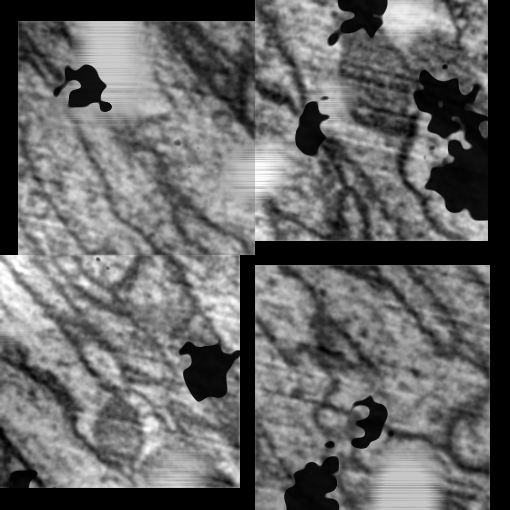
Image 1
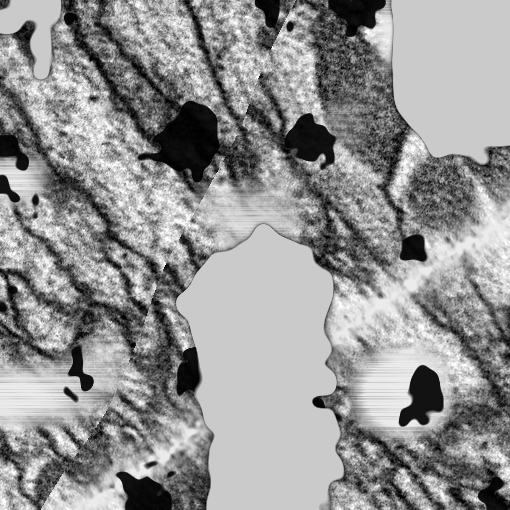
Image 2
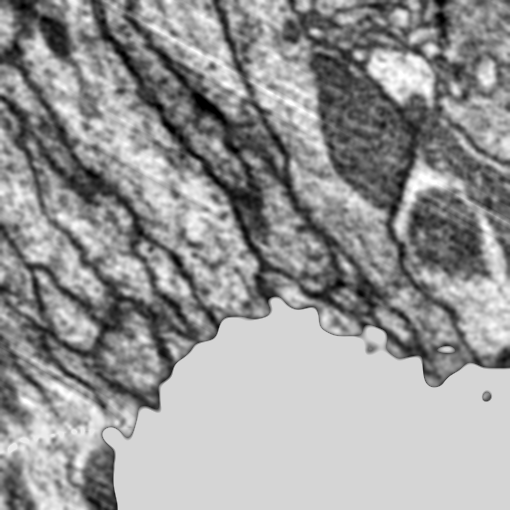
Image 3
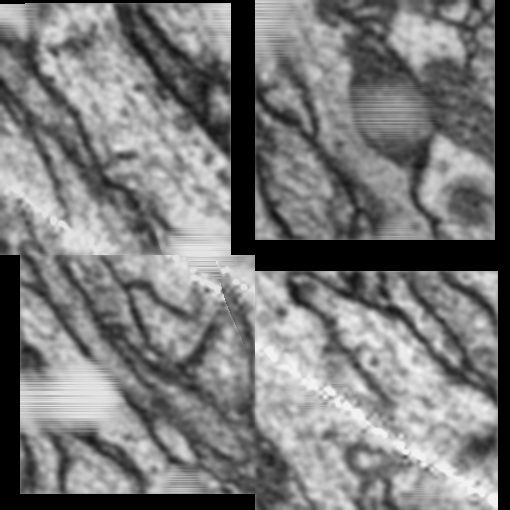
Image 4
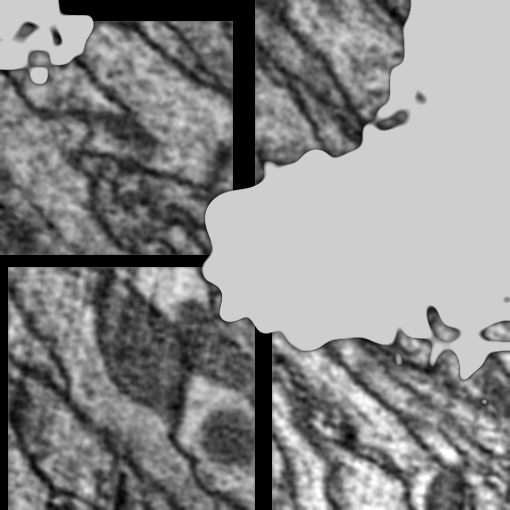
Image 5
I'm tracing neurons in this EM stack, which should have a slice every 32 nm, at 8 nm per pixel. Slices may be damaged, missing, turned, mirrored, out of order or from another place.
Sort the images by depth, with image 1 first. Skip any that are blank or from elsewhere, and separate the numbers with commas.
1, 4, 5, 2, 3

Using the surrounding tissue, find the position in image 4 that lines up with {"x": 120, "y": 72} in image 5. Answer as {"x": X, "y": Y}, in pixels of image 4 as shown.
{"x": 384, "y": 360}

